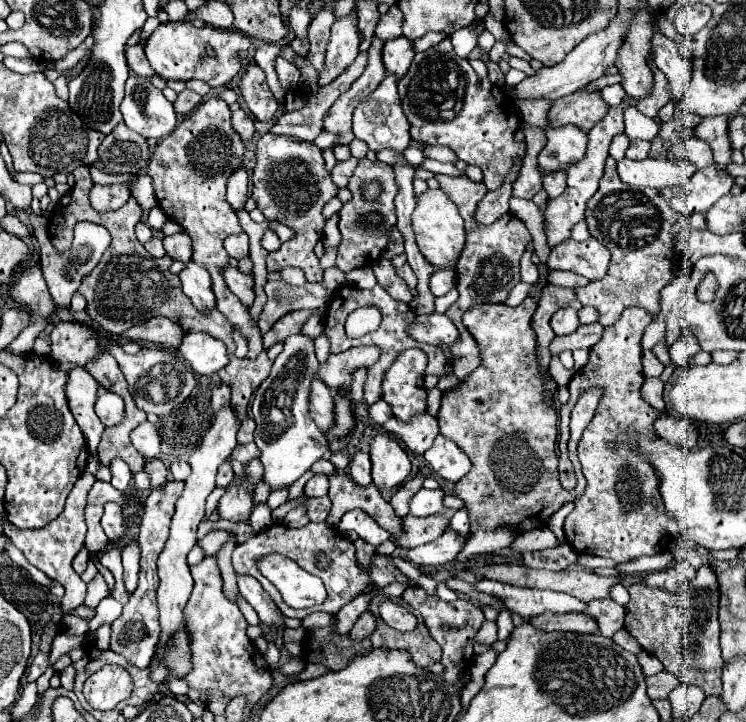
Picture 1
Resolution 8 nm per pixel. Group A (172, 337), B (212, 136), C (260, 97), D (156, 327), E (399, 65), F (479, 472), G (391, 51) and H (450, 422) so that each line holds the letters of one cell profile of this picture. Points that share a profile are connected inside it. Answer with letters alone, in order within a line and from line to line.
A D
B
C
E G
F H

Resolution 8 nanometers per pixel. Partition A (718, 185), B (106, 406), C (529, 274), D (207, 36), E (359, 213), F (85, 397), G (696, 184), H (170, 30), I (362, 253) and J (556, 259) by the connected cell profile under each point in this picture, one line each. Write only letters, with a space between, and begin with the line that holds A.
A G
B
C
D H
E I
F
J

